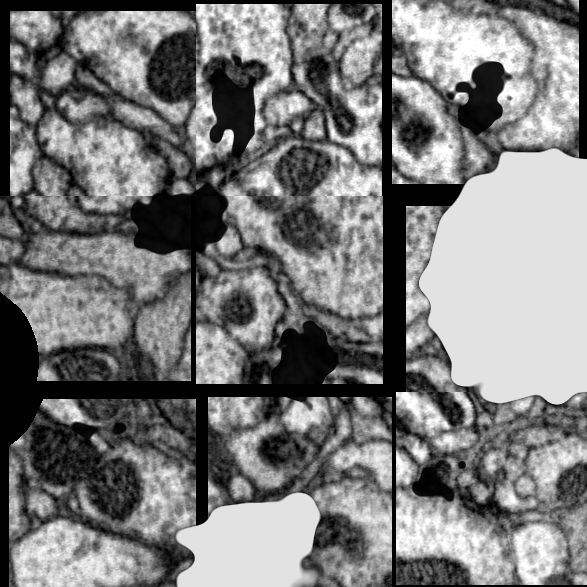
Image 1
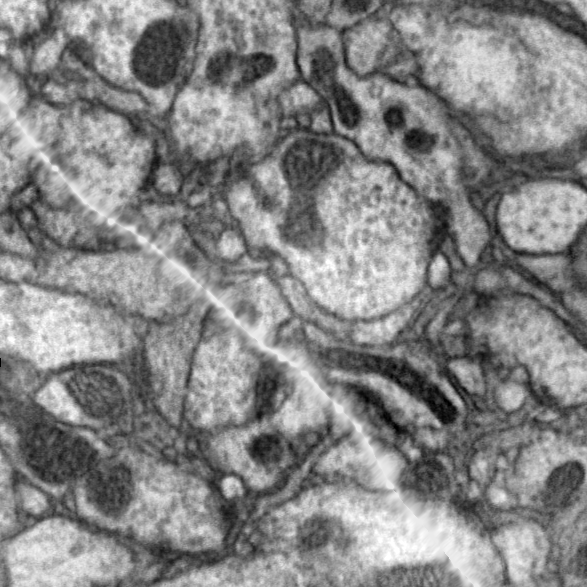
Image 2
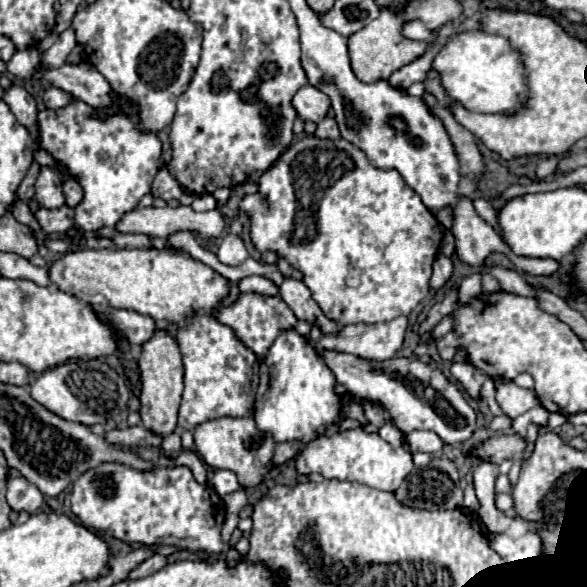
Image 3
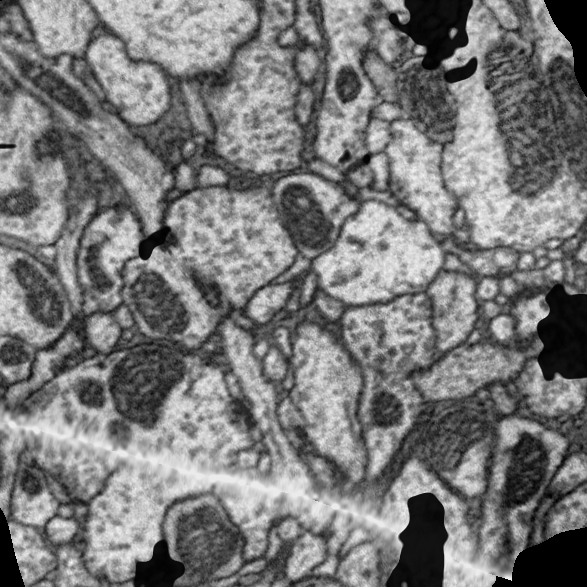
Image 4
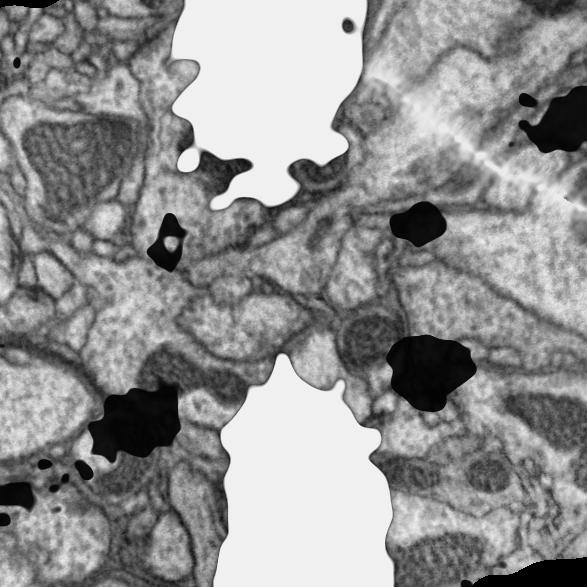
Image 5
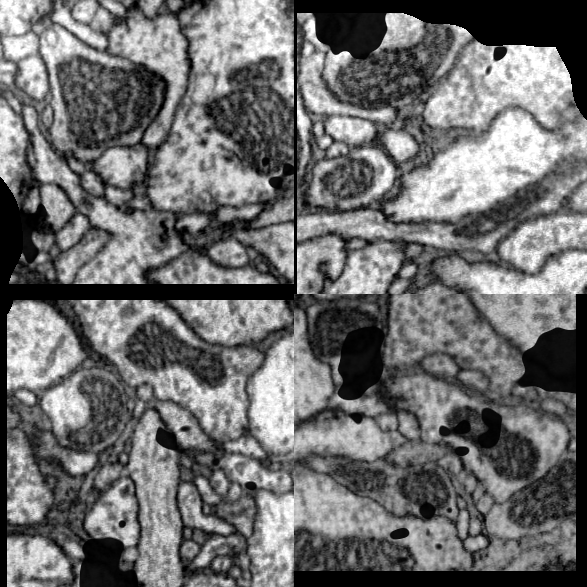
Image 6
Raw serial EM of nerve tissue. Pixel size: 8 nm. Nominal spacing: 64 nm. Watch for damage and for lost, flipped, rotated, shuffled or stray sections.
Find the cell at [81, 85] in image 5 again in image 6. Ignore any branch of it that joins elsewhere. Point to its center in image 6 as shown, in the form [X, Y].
[103, 21]

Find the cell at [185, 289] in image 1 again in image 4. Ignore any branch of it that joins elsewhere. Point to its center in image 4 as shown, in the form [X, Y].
[456, 374]

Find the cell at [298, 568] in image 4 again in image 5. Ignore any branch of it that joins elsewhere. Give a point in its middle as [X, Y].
[54, 278]

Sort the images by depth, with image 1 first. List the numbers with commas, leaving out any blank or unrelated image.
1, 2, 3, 4, 6, 5

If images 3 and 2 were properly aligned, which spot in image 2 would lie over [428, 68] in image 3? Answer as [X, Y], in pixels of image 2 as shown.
[423, 63]

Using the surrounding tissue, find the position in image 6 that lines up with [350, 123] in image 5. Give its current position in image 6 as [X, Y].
[384, 147]

